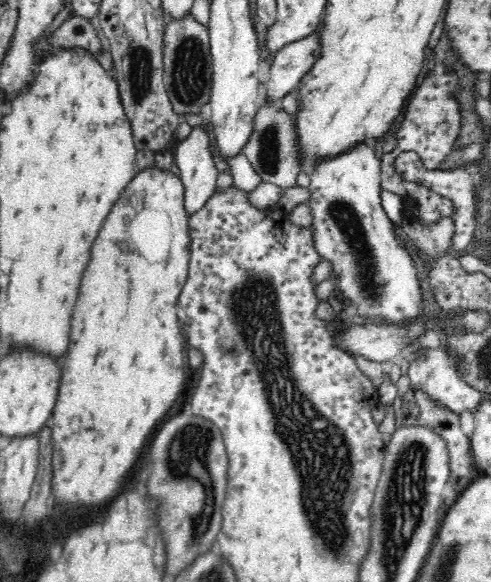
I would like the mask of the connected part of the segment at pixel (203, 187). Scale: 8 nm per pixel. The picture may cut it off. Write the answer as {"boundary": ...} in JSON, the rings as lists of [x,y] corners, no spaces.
{"boundary":[[[203,125],[191,126],[191,133],[173,153],[175,166],[179,169],[181,181],[185,186],[185,209],[189,215],[199,211],[216,190],[219,171],[217,171],[215,153],[213,153],[211,143],[213,143],[211,129],[205,129]]]}

